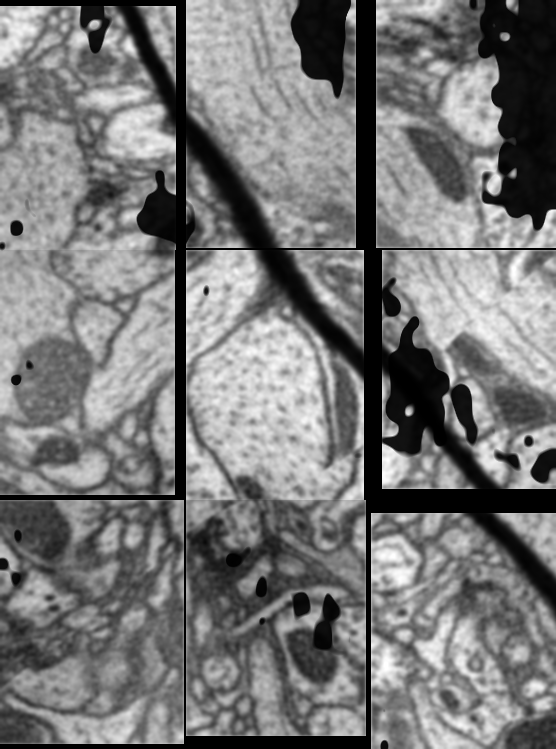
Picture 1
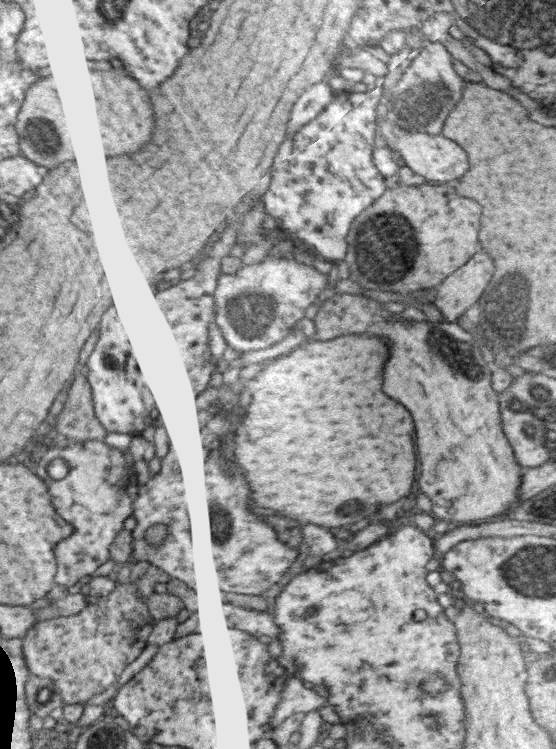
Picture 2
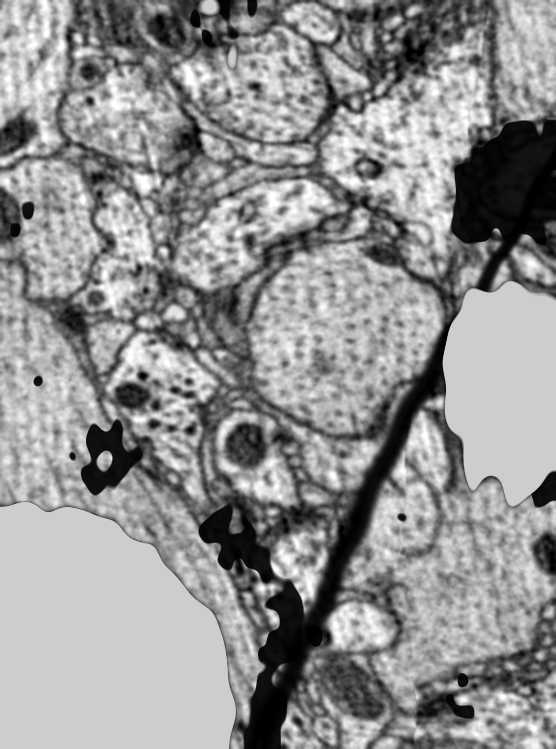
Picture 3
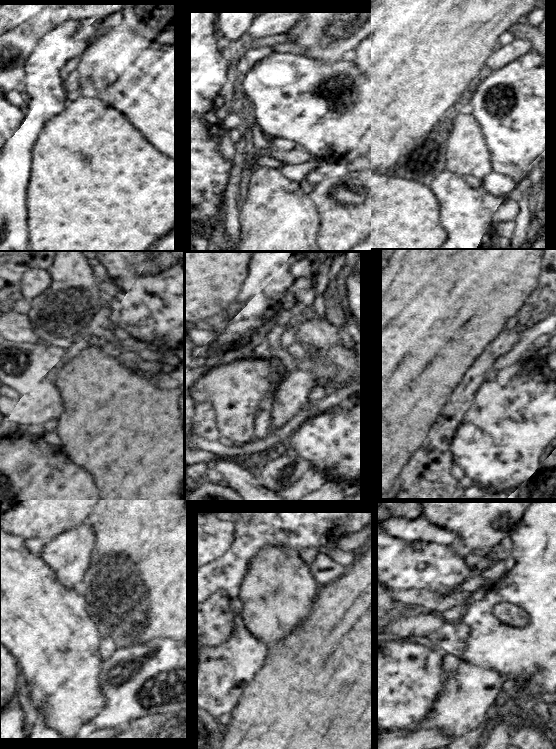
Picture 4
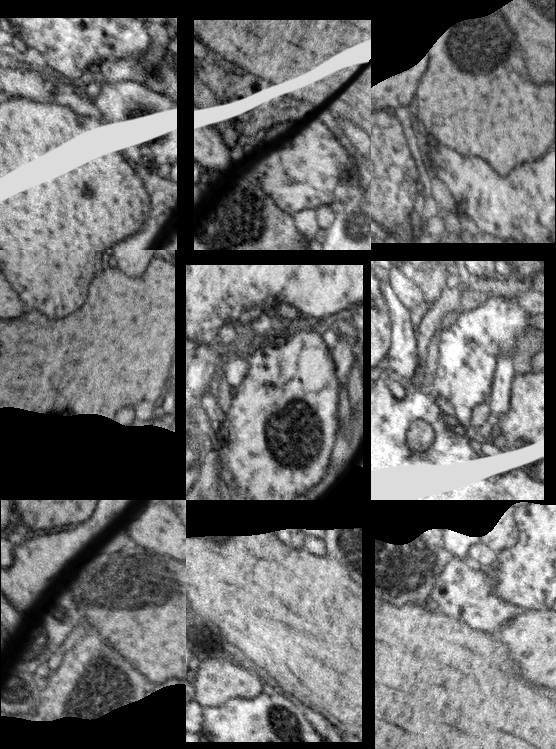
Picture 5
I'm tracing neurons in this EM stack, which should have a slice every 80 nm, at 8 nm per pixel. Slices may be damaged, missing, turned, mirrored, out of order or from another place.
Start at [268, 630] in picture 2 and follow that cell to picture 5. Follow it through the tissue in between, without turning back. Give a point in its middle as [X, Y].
[404, 362]

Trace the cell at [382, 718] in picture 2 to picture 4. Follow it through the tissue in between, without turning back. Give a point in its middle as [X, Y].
[555, 560]

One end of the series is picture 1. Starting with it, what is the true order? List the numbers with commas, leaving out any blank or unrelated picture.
1, 4, 5, 3, 2

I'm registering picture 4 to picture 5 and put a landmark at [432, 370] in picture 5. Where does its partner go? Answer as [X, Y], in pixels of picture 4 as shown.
[436, 598]

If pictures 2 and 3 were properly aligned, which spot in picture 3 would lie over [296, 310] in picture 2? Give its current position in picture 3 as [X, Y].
[287, 462]

